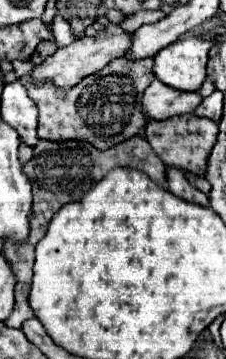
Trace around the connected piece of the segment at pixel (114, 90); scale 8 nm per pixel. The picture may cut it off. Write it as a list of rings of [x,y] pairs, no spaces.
[[[118,57],[108,63],[102,71],[88,75],[70,91],[62,91],[50,83],[34,85],[30,75],[24,75],[20,81],[26,85],[30,99],[40,111],[38,119],[38,137],[48,141],[88,141],[100,151],[106,151],[130,137],[136,137],[146,125],[142,113],[142,93],[154,81],[152,59],[130,61]]]

